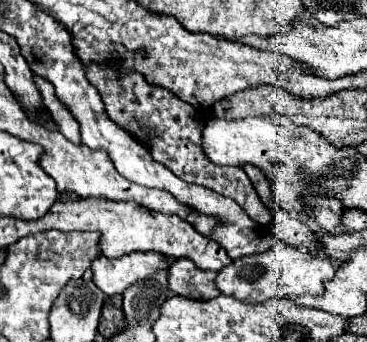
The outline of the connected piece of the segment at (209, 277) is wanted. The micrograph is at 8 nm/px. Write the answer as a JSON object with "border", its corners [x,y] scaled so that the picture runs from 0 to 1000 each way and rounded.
{"border":[[[485,754],[463,784],[463,848],[523,877],[589,871],[599,865],[599,848],[583,836],[589,801],[583,789],[545,789],[512,754]]]}

